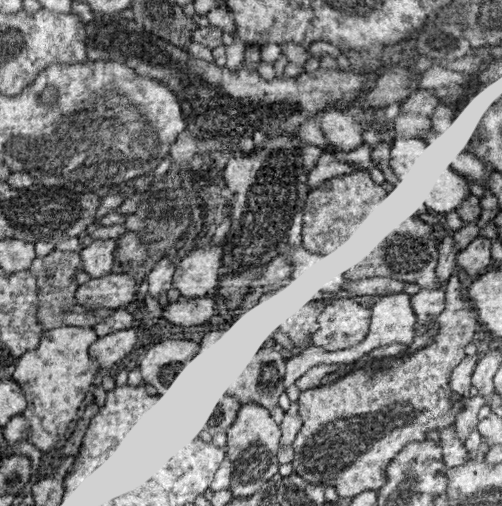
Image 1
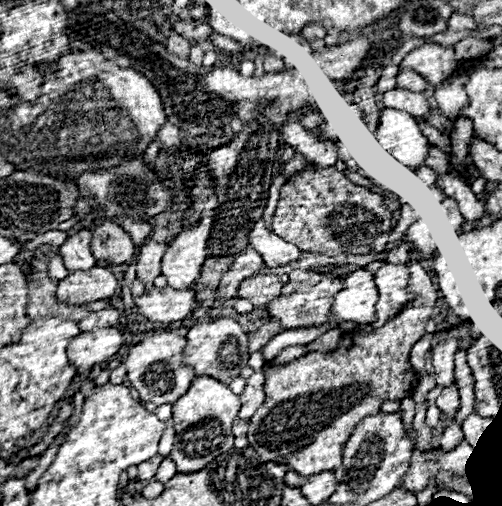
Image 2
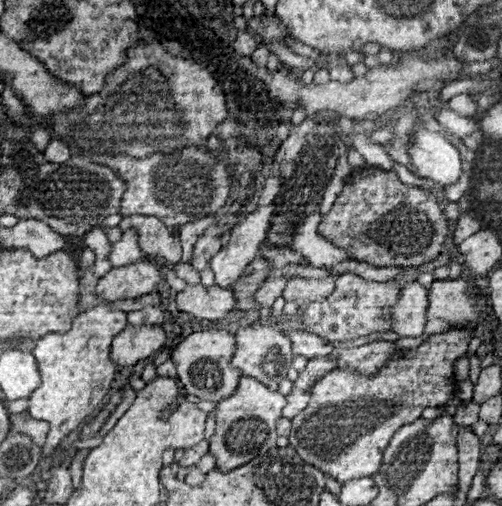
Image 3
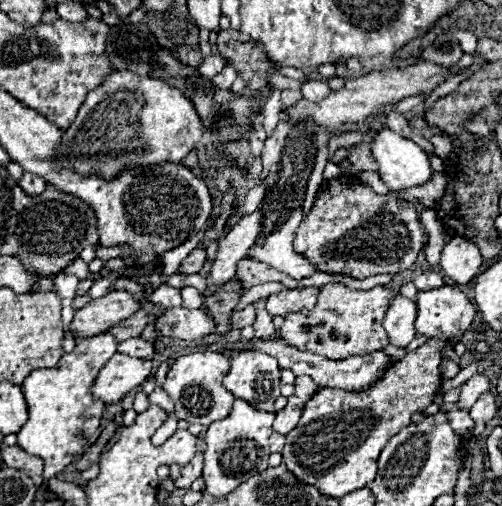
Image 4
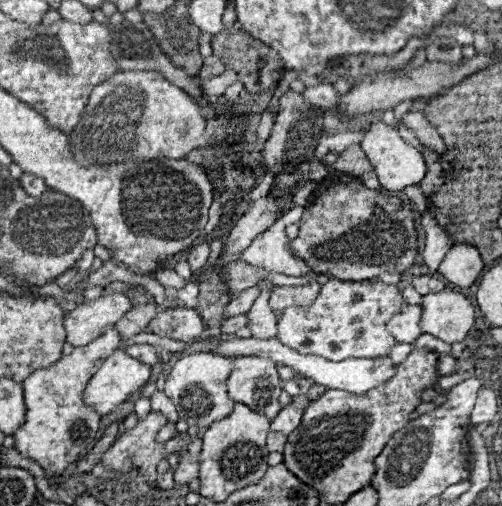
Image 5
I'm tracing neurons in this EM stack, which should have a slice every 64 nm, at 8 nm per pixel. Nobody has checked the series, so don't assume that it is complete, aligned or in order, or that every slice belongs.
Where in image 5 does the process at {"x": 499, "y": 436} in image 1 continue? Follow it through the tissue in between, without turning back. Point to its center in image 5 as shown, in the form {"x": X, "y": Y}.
{"x": 486, "y": 407}

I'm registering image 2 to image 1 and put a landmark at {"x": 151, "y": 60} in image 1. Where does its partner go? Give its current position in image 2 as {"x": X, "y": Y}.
{"x": 130, "y": 54}

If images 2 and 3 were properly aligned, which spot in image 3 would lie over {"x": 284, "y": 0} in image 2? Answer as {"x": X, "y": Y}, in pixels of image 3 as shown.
{"x": 340, "y": 15}

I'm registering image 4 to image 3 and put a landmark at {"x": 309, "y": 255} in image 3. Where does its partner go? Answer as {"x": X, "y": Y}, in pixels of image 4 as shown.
{"x": 290, "y": 270}

